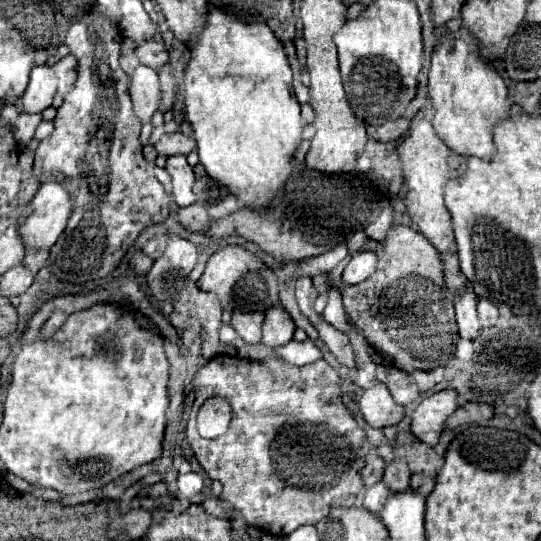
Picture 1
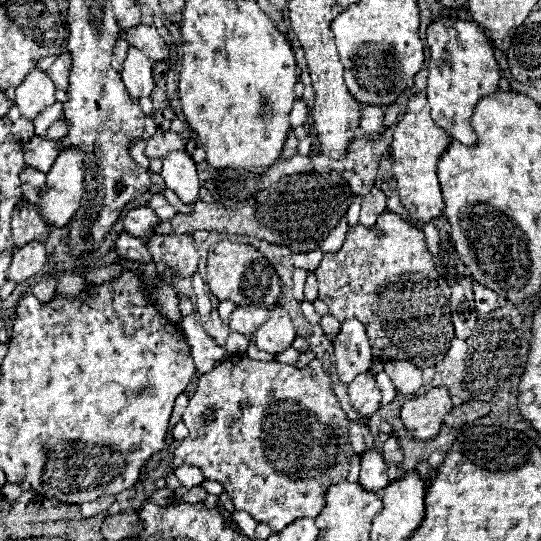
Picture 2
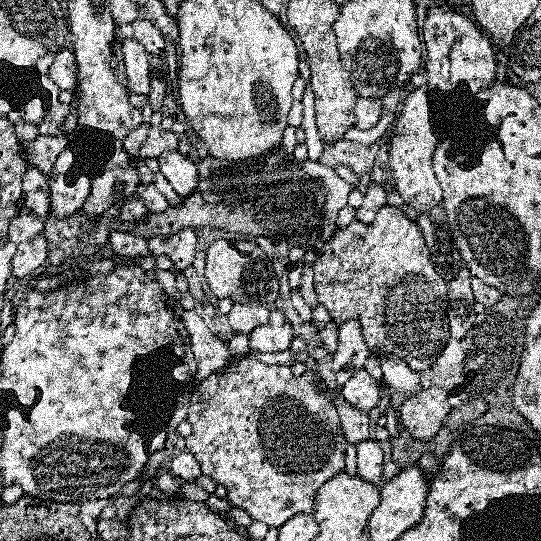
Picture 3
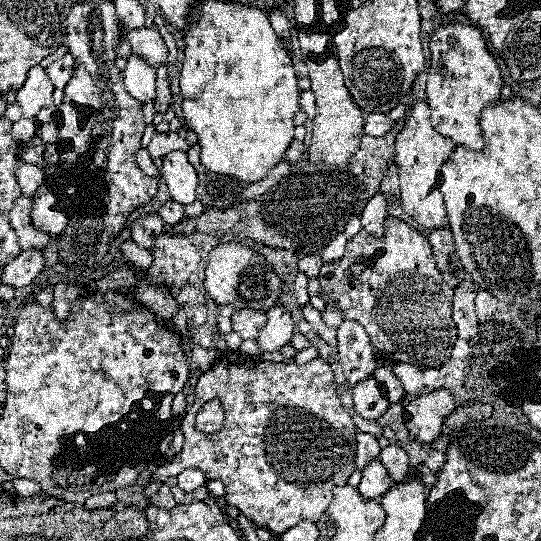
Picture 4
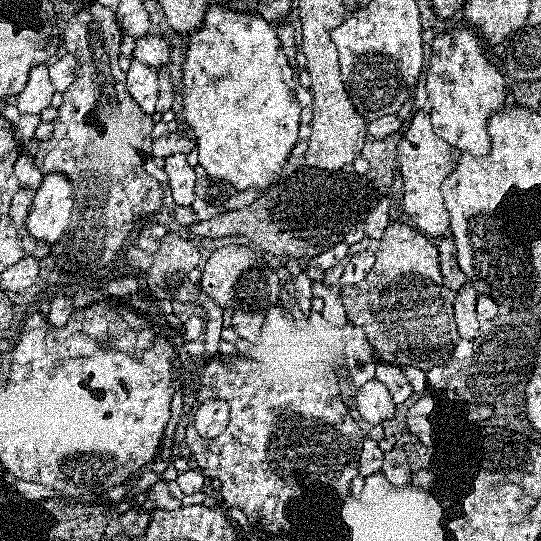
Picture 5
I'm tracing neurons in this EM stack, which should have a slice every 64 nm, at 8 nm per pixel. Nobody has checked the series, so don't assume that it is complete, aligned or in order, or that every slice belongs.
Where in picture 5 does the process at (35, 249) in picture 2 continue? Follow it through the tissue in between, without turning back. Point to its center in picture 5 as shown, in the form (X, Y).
(18, 277)

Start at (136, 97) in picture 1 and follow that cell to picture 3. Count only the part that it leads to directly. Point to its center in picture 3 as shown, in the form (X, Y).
(136, 62)

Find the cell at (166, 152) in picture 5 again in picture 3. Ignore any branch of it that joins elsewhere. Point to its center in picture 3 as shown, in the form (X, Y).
(159, 140)

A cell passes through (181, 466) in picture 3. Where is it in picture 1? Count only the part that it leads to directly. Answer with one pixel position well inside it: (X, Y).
(190, 485)

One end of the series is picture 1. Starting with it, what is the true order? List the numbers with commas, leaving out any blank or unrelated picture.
1, 5, 4, 2, 3

